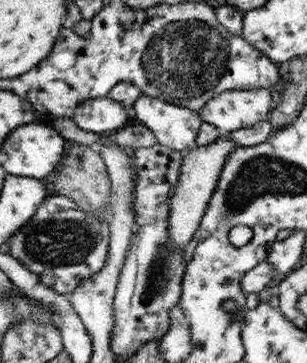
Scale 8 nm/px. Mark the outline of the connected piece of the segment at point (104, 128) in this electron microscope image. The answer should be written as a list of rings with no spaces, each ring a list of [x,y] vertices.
[[[111,97],[87,98],[75,108],[73,121],[79,129],[106,135],[129,124],[125,105],[117,103]]]

